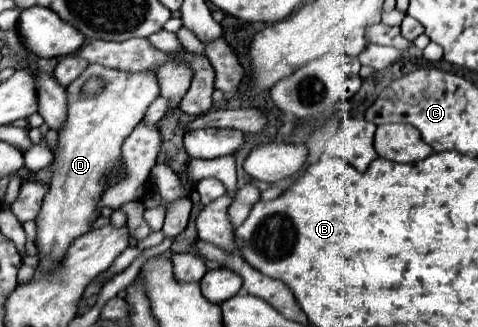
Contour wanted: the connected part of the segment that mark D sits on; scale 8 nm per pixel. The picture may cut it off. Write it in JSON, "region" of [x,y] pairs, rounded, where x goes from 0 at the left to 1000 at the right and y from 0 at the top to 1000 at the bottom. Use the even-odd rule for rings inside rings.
{"region":[[[188,196],[167,239],[159,239],[142,269],[142,367],[121,404],[121,465],[113,477],[113,544],[105,557],[105,587],[88,624],[75,667],[79,716],[75,752],[84,765],[84,813],[105,820],[130,795],[138,758],[172,716],[180,716],[201,673],[201,624],[218,587],[218,532],[247,508],[251,446],[264,416],[301,361],[310,324],[335,294],[331,226],[305,220],[255,220],[230,214],[209,196]],[[192,232],[218,251],[205,287],[172,287],[172,263]]]}

